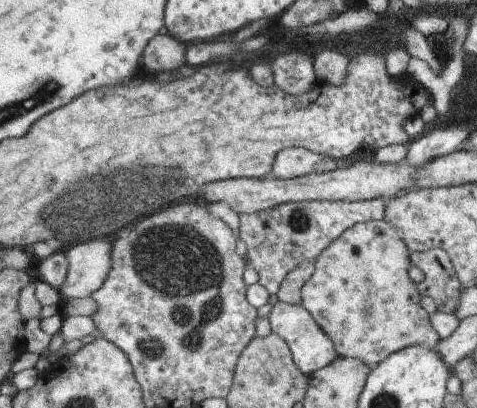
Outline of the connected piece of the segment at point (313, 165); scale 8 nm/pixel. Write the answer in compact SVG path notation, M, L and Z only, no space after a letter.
M287 148L278 153L271 176L288 180L312 173L327 173L337 167L339 165L332 157L307 148Z

